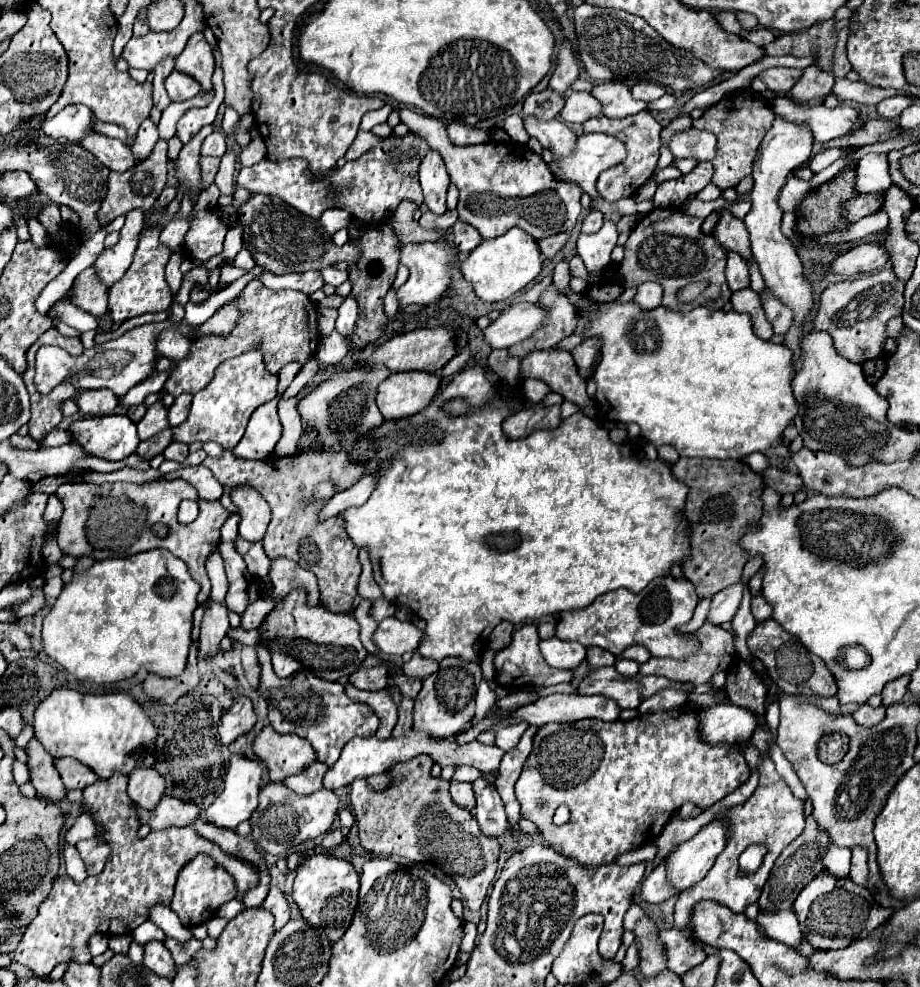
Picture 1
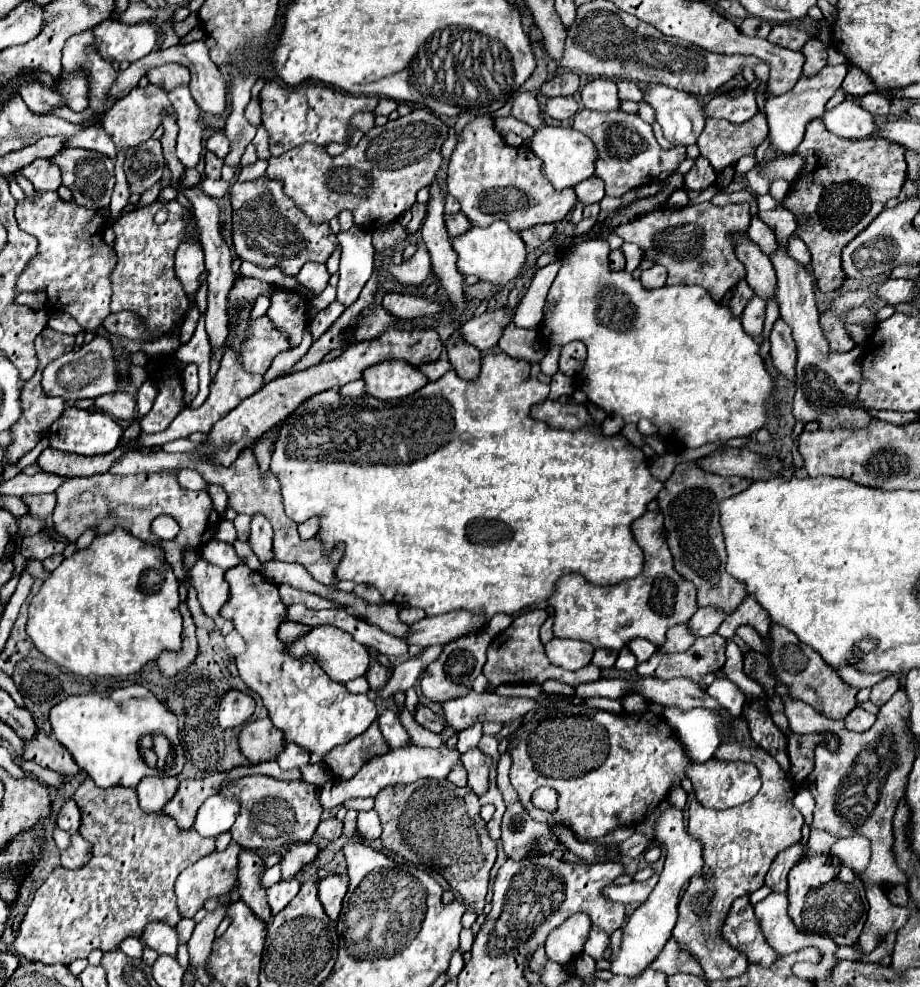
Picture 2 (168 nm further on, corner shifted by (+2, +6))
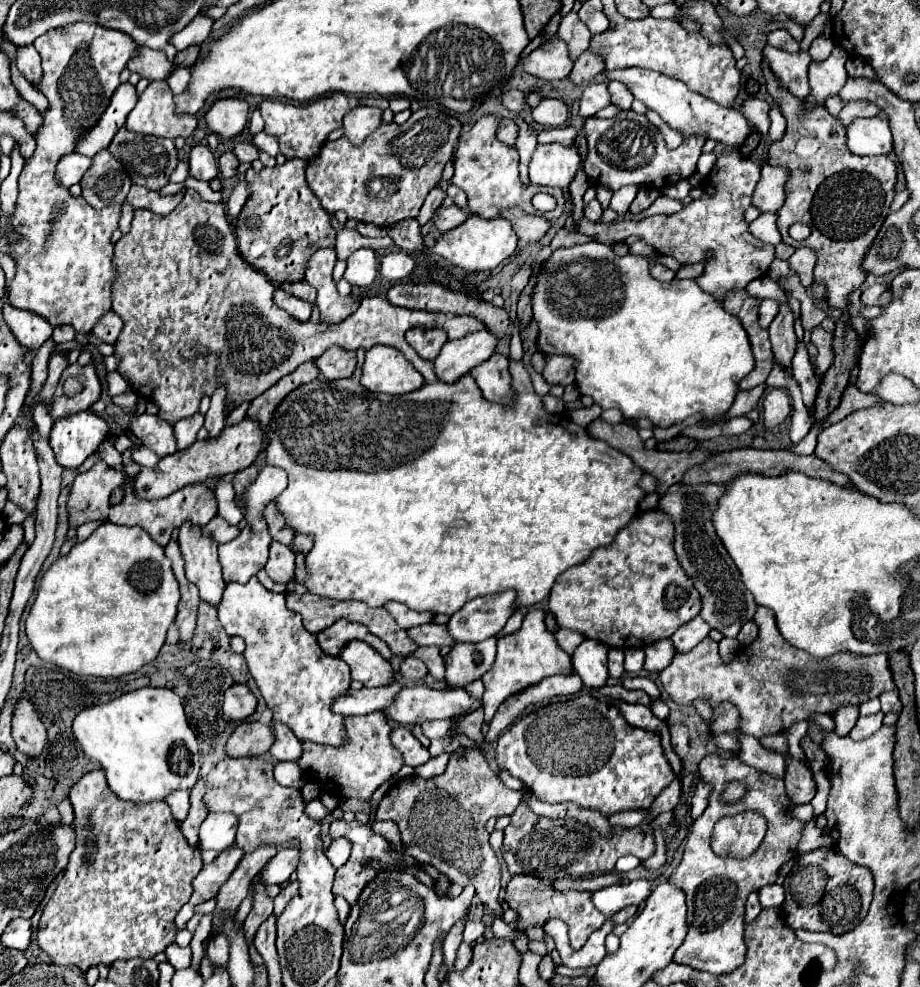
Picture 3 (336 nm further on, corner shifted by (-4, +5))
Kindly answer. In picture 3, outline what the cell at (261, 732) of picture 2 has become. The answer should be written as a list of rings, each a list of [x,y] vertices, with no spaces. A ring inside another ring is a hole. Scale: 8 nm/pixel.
[[[260,721],[240,723],[226,743],[228,757],[260,757],[270,751],[274,743],[272,727]]]

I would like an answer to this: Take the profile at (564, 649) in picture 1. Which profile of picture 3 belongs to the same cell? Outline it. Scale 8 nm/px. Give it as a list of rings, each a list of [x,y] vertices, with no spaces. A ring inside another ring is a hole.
[[[586,639],[576,647],[576,651],[570,655],[574,671],[584,681],[584,687],[594,689],[602,687],[608,679],[608,667],[606,667],[606,655],[608,645],[596,643],[594,639]]]

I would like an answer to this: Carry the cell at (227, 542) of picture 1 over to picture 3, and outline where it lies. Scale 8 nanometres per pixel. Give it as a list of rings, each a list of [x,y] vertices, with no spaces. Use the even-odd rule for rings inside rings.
[[[252,577],[248,583],[228,583],[222,595],[222,603],[218,605],[218,619],[224,625],[228,635],[240,635],[246,641],[244,659],[248,663],[250,675],[254,677],[266,705],[274,713],[274,723],[288,725],[300,741],[312,741],[320,745],[344,745],[344,717],[332,711],[332,699],[344,695],[350,689],[350,669],[340,657],[330,657],[320,651],[316,643],[316,635],[304,631],[300,615],[296,611],[288,611],[286,593],[268,591],[258,577]]]

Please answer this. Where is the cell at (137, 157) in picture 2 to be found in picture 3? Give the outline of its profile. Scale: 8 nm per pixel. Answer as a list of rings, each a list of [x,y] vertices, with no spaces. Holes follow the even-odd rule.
[[[124,127],[114,135],[108,151],[116,159],[120,159],[120,163],[124,163],[124,169],[128,171],[132,183],[142,185],[150,191],[162,189],[168,183],[172,171],[178,165],[178,153],[176,153],[176,147],[174,147],[172,139],[162,139],[162,137],[152,137],[152,135],[138,135],[138,133],[126,131]]]

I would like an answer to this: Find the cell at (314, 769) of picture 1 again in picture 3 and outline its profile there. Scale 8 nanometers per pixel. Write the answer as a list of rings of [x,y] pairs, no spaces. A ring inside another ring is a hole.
[[[274,723],[272,725],[276,741],[270,749],[270,755],[276,761],[296,761],[302,755],[302,741],[296,739],[296,735],[292,735],[292,731],[288,727],[284,727],[282,723]]]

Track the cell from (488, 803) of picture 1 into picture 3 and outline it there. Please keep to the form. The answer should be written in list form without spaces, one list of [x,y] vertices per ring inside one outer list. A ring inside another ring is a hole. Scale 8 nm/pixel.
[[[476,709],[472,715],[466,717],[458,717],[452,721],[452,727],[456,727],[454,735],[466,735],[476,743],[476,749],[484,751],[486,741],[484,741],[484,733],[482,733],[482,723],[484,723],[484,715],[482,709]]]

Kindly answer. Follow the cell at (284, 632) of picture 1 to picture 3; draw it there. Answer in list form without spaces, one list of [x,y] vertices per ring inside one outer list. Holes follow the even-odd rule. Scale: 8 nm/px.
[[[364,641],[346,643],[340,657],[348,663],[352,679],[364,683],[364,687],[380,687],[394,681],[392,665]]]

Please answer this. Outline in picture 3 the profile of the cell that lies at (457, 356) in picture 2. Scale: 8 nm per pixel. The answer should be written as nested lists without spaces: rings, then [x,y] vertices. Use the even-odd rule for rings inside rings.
[[[502,355],[502,361],[488,359],[476,365],[470,375],[476,379],[482,395],[494,403],[508,403],[510,391],[510,373],[508,373],[508,357]]]

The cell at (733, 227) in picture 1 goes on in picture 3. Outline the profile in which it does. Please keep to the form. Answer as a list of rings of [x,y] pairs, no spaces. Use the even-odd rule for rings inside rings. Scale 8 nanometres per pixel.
[[[780,303],[778,315],[774,317],[774,323],[770,323],[770,341],[772,351],[778,363],[782,363],[790,371],[790,361],[796,347],[796,333],[794,333],[794,313],[788,303]]]

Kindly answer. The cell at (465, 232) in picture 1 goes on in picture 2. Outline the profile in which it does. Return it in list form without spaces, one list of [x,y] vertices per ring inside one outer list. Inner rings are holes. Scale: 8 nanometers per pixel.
[[[458,212],[458,214],[446,214],[444,224],[446,224],[446,230],[448,230],[450,238],[454,238],[458,234],[464,234],[470,228],[470,222],[468,222],[468,218],[462,212]]]

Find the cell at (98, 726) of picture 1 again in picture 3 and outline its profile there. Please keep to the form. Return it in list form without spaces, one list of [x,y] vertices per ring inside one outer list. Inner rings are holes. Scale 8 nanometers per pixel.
[[[142,687],[124,693],[108,703],[86,707],[72,721],[72,733],[86,759],[98,761],[106,773],[108,787],[124,801],[150,803],[164,799],[174,789],[188,789],[196,783],[200,771],[198,743],[188,727],[182,699],[164,687]],[[174,743],[182,745],[182,769],[172,771],[170,751]]]

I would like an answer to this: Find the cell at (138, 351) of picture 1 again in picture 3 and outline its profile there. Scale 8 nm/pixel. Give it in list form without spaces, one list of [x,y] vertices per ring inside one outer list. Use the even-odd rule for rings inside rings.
[[[90,361],[88,365],[70,363],[60,375],[50,413],[54,419],[62,419],[86,411],[100,399],[100,393],[102,383],[98,379],[94,361]]]

